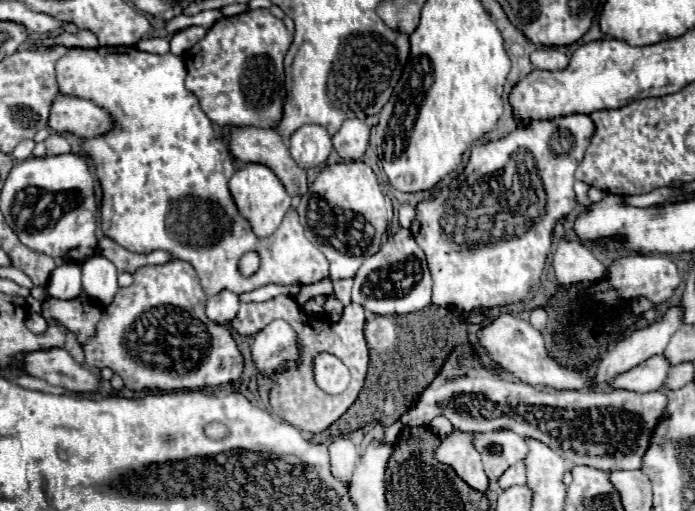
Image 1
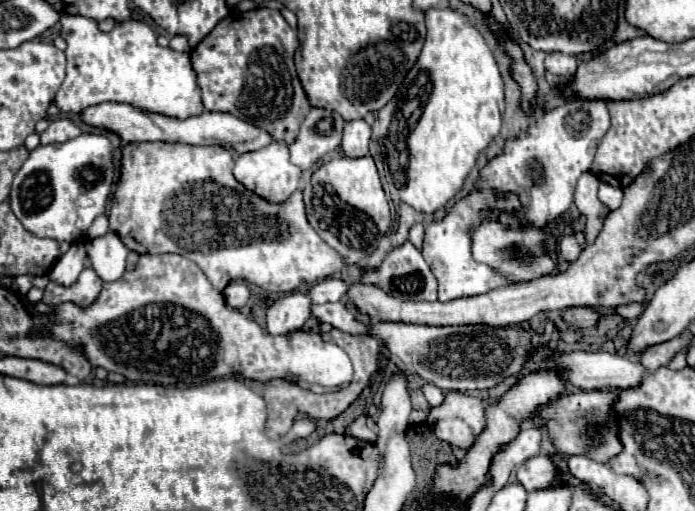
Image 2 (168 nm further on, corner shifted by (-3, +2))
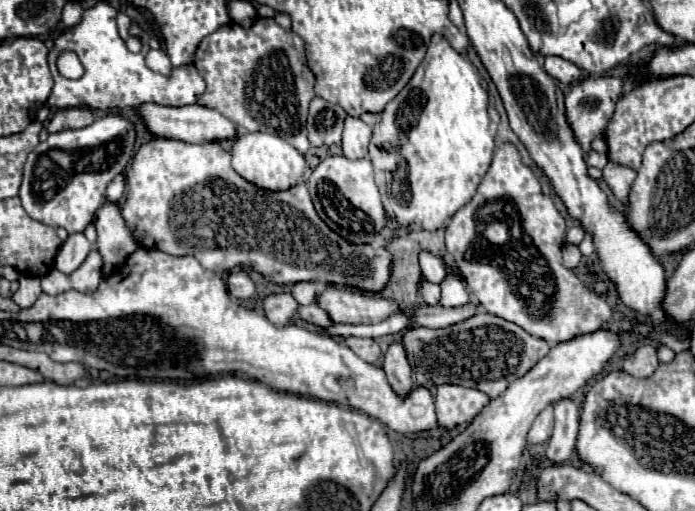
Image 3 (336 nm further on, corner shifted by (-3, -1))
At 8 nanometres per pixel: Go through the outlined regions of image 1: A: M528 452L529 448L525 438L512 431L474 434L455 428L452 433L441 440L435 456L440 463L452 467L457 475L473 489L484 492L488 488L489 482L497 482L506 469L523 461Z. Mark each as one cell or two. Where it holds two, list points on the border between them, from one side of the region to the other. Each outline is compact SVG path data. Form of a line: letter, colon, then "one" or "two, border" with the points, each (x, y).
A: two, border (475, 434), (474, 443), (480, 454), (482, 468), (489, 481)

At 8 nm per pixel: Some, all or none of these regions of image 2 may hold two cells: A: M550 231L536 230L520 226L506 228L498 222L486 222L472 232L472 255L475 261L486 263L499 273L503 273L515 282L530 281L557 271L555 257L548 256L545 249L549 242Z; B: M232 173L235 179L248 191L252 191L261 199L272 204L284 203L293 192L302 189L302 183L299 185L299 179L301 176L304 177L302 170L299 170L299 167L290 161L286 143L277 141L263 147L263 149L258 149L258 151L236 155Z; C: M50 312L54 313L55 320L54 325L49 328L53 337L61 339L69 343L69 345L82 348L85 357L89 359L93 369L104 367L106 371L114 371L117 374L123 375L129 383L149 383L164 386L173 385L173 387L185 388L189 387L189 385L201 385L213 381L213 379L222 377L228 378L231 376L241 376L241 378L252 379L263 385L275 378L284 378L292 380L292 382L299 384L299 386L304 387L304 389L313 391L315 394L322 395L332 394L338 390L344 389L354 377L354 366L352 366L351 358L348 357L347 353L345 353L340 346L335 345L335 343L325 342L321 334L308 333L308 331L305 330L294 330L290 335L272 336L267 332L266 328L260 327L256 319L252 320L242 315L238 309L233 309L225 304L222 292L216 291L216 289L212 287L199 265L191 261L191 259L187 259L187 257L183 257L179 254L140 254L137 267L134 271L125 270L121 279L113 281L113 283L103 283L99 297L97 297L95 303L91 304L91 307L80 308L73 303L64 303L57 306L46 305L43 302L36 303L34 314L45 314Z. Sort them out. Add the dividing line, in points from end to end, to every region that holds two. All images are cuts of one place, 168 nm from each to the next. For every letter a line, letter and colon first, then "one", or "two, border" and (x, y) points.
A: one
B: one
C: one

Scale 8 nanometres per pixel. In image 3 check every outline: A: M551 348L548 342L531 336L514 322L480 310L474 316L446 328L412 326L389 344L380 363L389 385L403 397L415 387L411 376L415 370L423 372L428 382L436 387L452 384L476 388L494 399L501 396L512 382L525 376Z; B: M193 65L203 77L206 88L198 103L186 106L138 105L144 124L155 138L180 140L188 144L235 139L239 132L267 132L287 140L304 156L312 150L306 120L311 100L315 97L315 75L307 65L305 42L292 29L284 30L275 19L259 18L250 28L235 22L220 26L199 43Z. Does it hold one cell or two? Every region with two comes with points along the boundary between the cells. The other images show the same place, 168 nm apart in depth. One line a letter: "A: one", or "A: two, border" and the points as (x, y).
A: two, border (400, 337), (409, 364), (413, 369)
B: two, border (198, 103), (211, 109), (216, 109), (228, 118), (239, 131)

